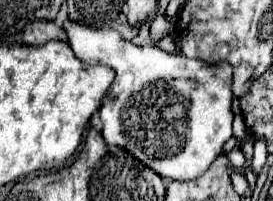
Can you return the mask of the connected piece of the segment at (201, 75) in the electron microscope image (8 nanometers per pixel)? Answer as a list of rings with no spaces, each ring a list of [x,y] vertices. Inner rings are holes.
[[[66,19],[62,27],[78,59],[92,65],[102,63],[116,71],[112,89],[108,91],[108,97],[104,97],[104,107],[100,107],[100,119],[104,123],[104,141],[110,147],[126,149],[132,157],[136,157],[140,163],[144,163],[164,179],[190,181],[202,175],[210,167],[210,163],[222,153],[224,143],[232,137],[232,69],[228,69],[228,65],[204,65],[204,61],[188,59],[184,55],[172,55],[162,51],[160,47],[134,45],[122,39],[122,35],[114,29],[92,29],[86,25],[78,25],[70,19]],[[186,163],[188,173],[174,173],[182,169],[166,169],[184,167]]]

